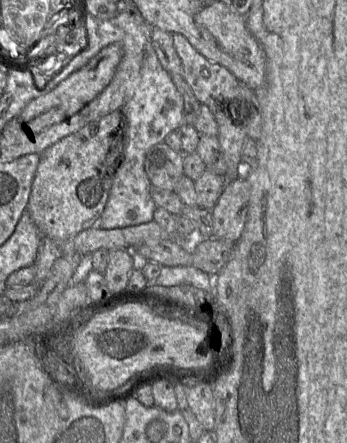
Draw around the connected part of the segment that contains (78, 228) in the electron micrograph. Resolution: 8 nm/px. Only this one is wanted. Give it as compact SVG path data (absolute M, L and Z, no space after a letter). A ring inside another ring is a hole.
M121 110L114 111L40 154L26 210L42 237L62 244L85 229L97 227L123 156L123 125Z

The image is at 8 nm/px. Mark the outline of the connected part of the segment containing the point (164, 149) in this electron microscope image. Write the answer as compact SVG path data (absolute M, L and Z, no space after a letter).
M165 142L150 148L144 161L144 169L151 185L175 191L184 175L183 156L182 152L175 152Z

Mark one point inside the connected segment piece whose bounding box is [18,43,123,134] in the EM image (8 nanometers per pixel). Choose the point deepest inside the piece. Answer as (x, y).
(72, 94)

